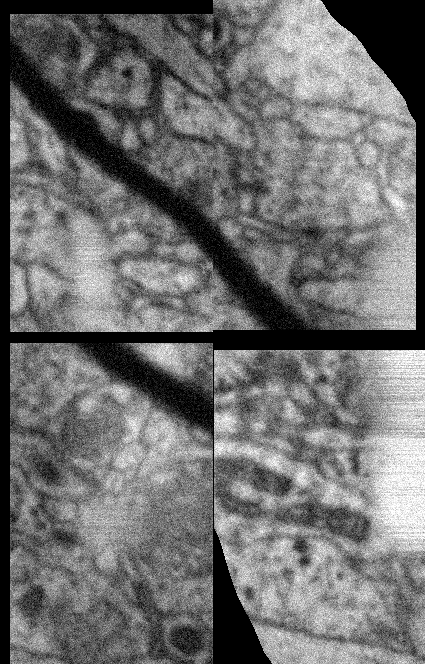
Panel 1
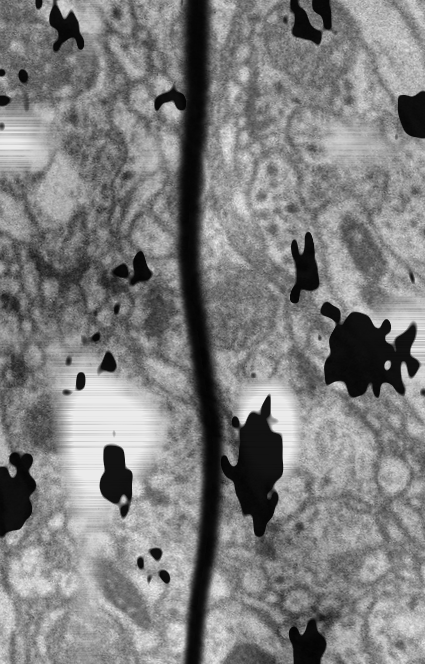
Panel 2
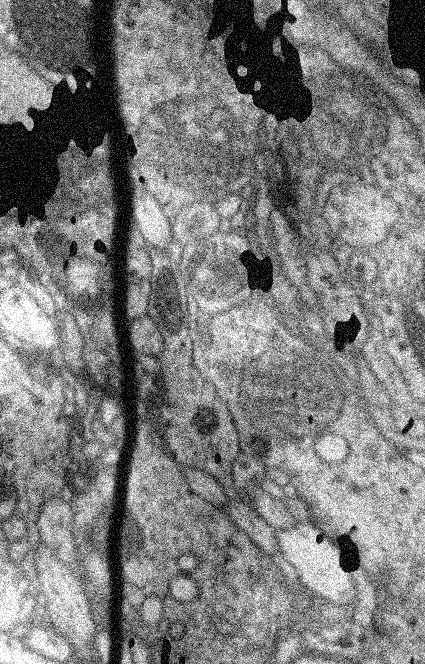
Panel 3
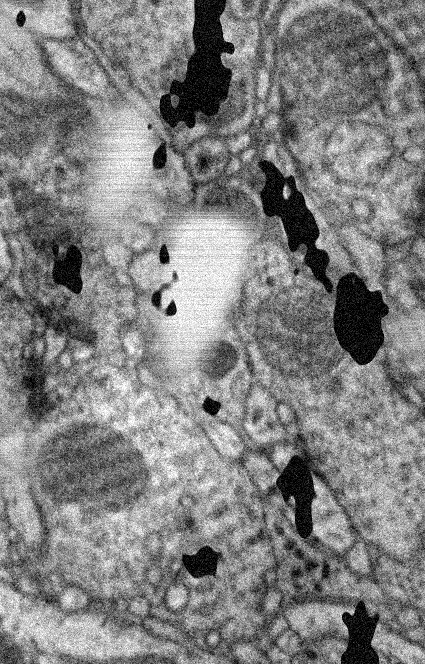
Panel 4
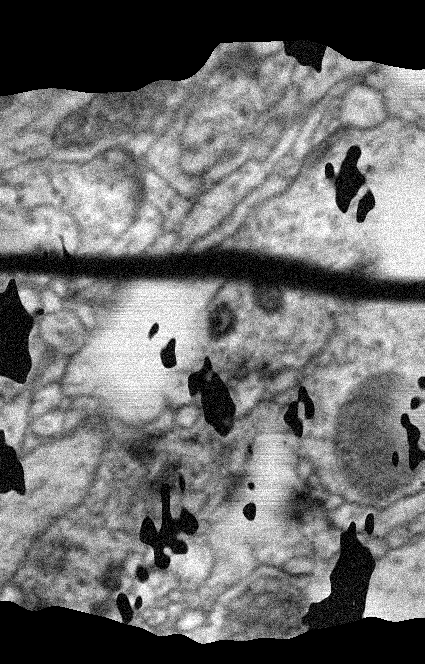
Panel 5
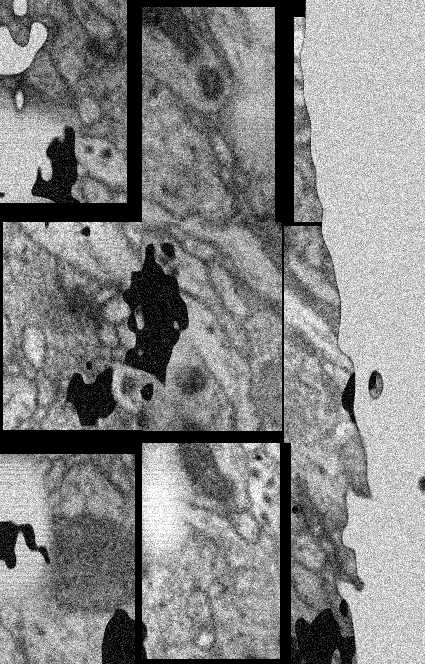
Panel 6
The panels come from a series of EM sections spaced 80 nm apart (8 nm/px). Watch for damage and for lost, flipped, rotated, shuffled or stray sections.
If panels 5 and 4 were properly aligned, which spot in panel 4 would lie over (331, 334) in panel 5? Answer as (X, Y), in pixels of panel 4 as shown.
(182, 423)

